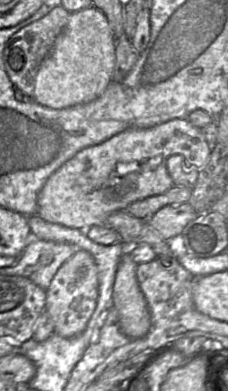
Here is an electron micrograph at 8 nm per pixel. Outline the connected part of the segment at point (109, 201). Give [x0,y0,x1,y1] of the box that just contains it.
[36,118,212,230]

